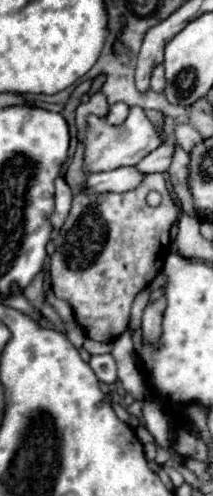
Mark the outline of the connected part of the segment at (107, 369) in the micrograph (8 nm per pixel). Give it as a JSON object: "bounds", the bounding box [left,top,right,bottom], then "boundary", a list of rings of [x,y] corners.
{"bounds":[90,354,116,384],"boundary":[[[111,354],[91,356],[90,368],[98,376],[98,380],[102,380],[106,384],[116,382],[116,362]]]}

